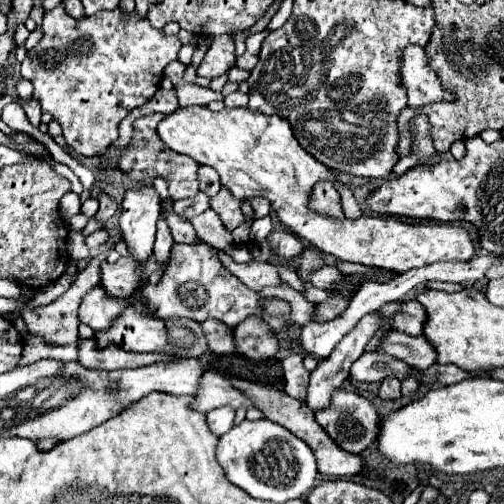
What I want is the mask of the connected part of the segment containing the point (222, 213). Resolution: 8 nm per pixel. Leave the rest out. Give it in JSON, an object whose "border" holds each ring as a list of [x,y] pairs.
{"border":[[[225,187],[219,189],[219,193],[211,199],[211,209],[221,217],[223,225],[233,231],[239,223],[243,223],[243,213],[241,213],[241,201],[237,201]]]}

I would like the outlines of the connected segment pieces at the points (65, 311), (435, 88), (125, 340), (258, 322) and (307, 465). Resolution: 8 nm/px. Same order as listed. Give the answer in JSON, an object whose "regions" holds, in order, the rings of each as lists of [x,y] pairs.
{"regions":[[[[105,243],[105,253],[99,255],[99,257],[93,257],[87,267],[83,271],[79,271],[77,279],[71,283],[71,287],[59,297],[55,299],[53,303],[45,305],[45,307],[29,307],[25,309],[25,301],[21,301],[21,305],[17,307],[21,311],[21,317],[25,319],[27,327],[29,327],[29,335],[33,337],[39,337],[47,343],[55,343],[55,345],[69,345],[69,343],[75,343],[79,341],[79,335],[77,335],[77,325],[79,325],[79,315],[77,315],[77,309],[79,309],[79,303],[83,299],[83,295],[95,287],[101,279],[101,265],[107,261],[107,253],[113,251],[113,243]]],[[[409,45],[401,53],[401,81],[407,89],[409,107],[419,107],[425,103],[453,99],[451,93],[443,91],[435,71],[427,65],[425,51],[419,45]]],[[[141,301],[135,307],[129,307],[129,311],[121,313],[121,319],[113,323],[109,331],[95,333],[95,339],[99,341],[99,347],[107,347],[107,343],[115,343],[125,351],[137,351],[137,353],[161,353],[171,357],[189,357],[189,355],[203,355],[207,353],[207,339],[199,323],[193,323],[191,319],[171,319],[171,321],[159,321],[159,319],[147,319],[147,315],[141,315]]],[[[261,317],[245,319],[241,325],[235,327],[233,333],[237,341],[237,353],[253,361],[269,359],[281,349],[277,335]]],[[[229,406],[214,409],[207,413],[206,417],[211,431],[221,435],[216,459],[233,485],[241,487],[255,499],[273,501],[273,503],[287,503],[313,489],[317,477],[315,455],[309,449],[309,445],[299,437],[295,437],[291,431],[269,419],[243,421],[233,427],[235,409]]]]}

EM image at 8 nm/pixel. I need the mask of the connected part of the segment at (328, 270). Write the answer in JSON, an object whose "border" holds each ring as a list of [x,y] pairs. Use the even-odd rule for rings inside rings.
{"border":[[[331,265],[331,267],[323,267],[321,271],[315,271],[313,275],[311,275],[311,283],[315,285],[315,287],[319,287],[319,289],[329,289],[333,283],[341,283],[341,279],[347,279],[345,277],[345,273],[341,271],[341,269],[337,269],[335,265]]]}

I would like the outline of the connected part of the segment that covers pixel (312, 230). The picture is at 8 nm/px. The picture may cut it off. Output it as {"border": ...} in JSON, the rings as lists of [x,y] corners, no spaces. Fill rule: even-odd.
{"border":[[[189,105],[165,115],[157,125],[157,133],[173,151],[189,155],[197,163],[211,165],[221,175],[221,183],[231,189],[237,199],[243,201],[245,197],[255,195],[267,197],[287,229],[309,241],[319,251],[341,261],[405,273],[415,267],[447,261],[471,261],[475,257],[475,245],[469,231],[457,225],[407,225],[395,217],[367,215],[357,221],[337,221],[313,213],[307,205],[315,181],[335,181],[335,175],[297,143],[291,125],[279,115],[265,115],[251,111],[249,107],[211,111],[203,105]]]}

